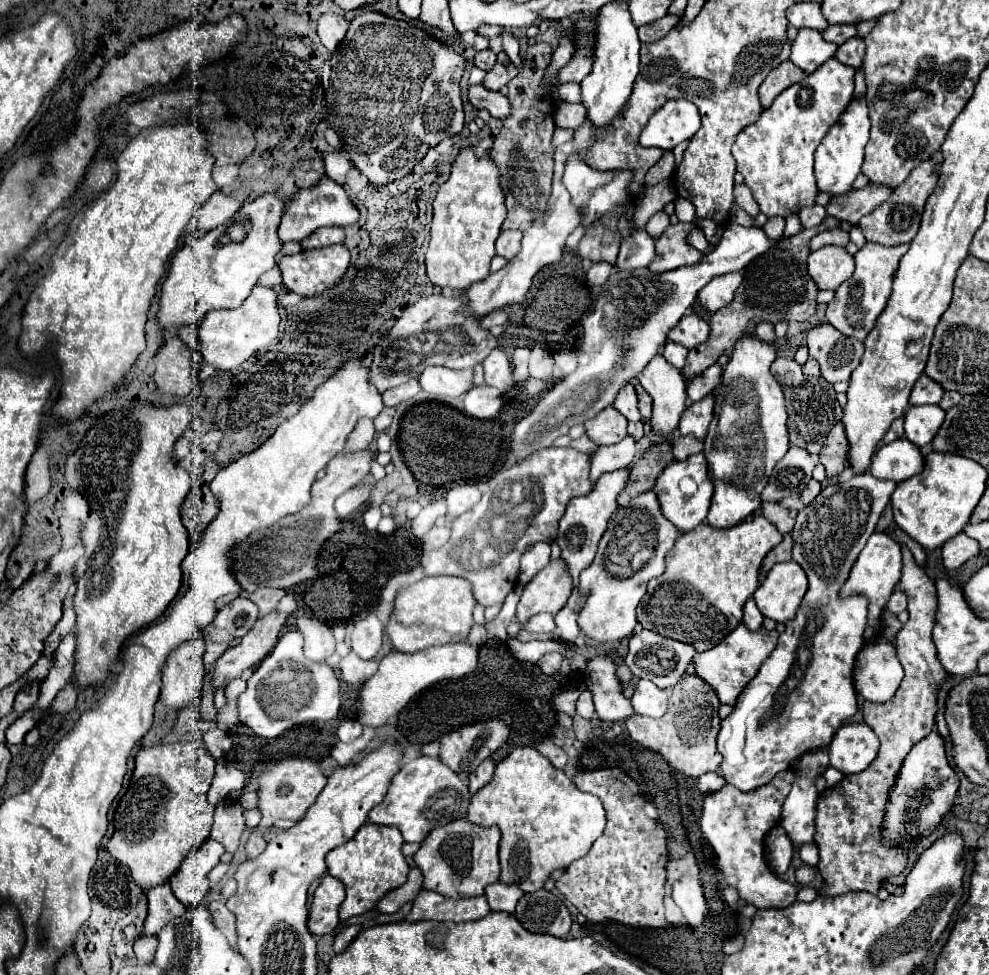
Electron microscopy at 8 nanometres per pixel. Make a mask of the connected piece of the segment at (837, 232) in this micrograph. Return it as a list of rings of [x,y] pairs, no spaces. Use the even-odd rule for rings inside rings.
[[[835,228],[835,230],[825,230],[821,234],[817,234],[813,240],[811,240],[811,250],[817,250],[821,246],[827,246],[827,244],[835,244],[835,246],[847,246],[849,242],[849,234],[841,228]]]

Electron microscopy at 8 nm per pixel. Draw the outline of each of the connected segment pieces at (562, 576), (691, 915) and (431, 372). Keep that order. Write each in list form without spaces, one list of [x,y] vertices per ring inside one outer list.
[[[563,560],[549,562],[525,586],[521,600],[517,604],[517,614],[515,614],[517,622],[523,626],[531,616],[539,612],[557,614],[571,596],[571,590],[573,590],[571,576],[567,574]]]
[[[683,876],[673,884],[673,900],[683,910],[689,926],[699,926],[703,922],[707,904],[703,896],[701,880],[695,876]]]
[[[427,366],[419,376],[419,384],[425,392],[431,392],[431,394],[461,396],[471,388],[473,376],[471,376],[471,370],[459,372],[443,366]]]

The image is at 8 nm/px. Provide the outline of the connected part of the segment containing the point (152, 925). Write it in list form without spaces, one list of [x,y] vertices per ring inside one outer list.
[[[163,882],[155,888],[151,888],[147,892],[147,900],[149,900],[149,914],[143,924],[143,930],[147,936],[157,936],[161,932],[161,928],[171,922],[171,918],[179,918],[187,910],[173,896],[169,882]]]

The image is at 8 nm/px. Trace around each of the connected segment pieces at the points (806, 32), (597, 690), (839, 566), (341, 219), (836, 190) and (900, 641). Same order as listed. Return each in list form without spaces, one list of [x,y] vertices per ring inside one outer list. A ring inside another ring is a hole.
[[[801,28],[797,38],[791,44],[791,56],[789,60],[801,68],[803,72],[811,74],[815,72],[823,62],[835,56],[837,46],[831,42],[825,42],[821,32],[811,28]]]
[[[595,656],[585,670],[587,688],[593,694],[595,712],[603,722],[627,720],[635,714],[631,700],[623,696],[623,684],[617,678],[617,664],[609,656]]]
[[[859,474],[859,476],[853,476],[849,482],[825,486],[825,488],[819,492],[819,496],[817,496],[807,508],[799,510],[795,528],[793,528],[793,532],[791,532],[791,534],[793,534],[793,544],[795,544],[795,546],[793,546],[793,560],[805,570],[805,574],[807,574],[807,578],[809,578],[807,594],[805,594],[803,602],[801,602],[801,606],[799,606],[799,610],[797,610],[797,616],[785,624],[787,628],[785,628],[785,632],[779,636],[779,642],[777,642],[777,646],[775,646],[775,650],[771,652],[771,656],[763,662],[761,672],[759,672],[759,674],[749,682],[749,686],[739,694],[739,710],[737,710],[737,704],[735,704],[735,706],[733,706],[733,712],[731,712],[727,718],[721,720],[721,730],[719,730],[719,738],[717,738],[717,750],[719,750],[721,756],[723,756],[721,774],[723,774],[723,778],[725,778],[729,784],[733,784],[735,788],[739,788],[741,792],[749,792],[749,790],[753,790],[753,788],[759,788],[759,786],[767,784],[777,772],[787,770],[787,768],[789,768],[789,762],[795,760],[797,756],[801,756],[801,754],[805,754],[805,752],[809,752],[809,750],[815,750],[815,748],[825,748],[825,746],[829,746],[829,742],[831,742],[833,734],[837,732],[837,728],[839,728],[843,722],[847,722],[847,720],[857,712],[857,694],[855,694],[855,688],[853,688],[853,664],[855,664],[857,652],[859,652],[861,646],[863,646],[863,632],[865,632],[865,628],[867,628],[867,606],[869,606],[869,604],[867,604],[867,598],[865,598],[865,596],[847,596],[847,598],[841,598],[841,596],[839,596],[839,590],[841,590],[843,582],[847,580],[849,570],[851,570],[851,566],[853,566],[855,560],[857,560],[857,554],[859,554],[859,552],[863,550],[863,546],[867,544],[867,538],[875,532],[877,520],[879,520],[881,512],[885,510],[887,502],[891,500],[891,494],[893,494],[895,486],[897,486],[895,482],[879,480],[879,478],[871,476],[871,474]]]
[[[323,176],[315,186],[311,188],[303,188],[299,192],[295,192],[291,196],[291,200],[287,200],[287,206],[283,210],[283,220],[279,224],[279,238],[283,242],[291,242],[291,240],[303,240],[307,238],[315,228],[321,226],[349,226],[355,224],[359,220],[359,210],[351,204],[345,188],[337,182],[333,182],[331,178]]]
[[[853,98],[851,104],[845,108],[843,116],[831,126],[827,136],[815,150],[815,178],[821,192],[829,192],[833,196],[845,194],[851,190],[853,180],[861,172],[863,164],[863,150],[869,142],[869,116],[867,116],[867,102],[865,98]]]
[[[903,546],[903,576],[899,582],[899,588],[909,596],[909,622],[899,630],[897,634],[897,656],[899,662],[905,666],[905,678],[899,686],[899,692],[887,702],[887,704],[863,704],[863,720],[867,722],[869,728],[877,734],[881,740],[881,748],[877,754],[877,760],[869,764],[859,776],[843,776],[839,786],[827,788],[823,794],[819,794],[817,800],[817,816],[815,816],[815,844],[819,848],[819,874],[825,882],[823,888],[819,888],[819,896],[839,896],[847,892],[871,892],[877,894],[881,884],[887,878],[899,876],[905,866],[907,866],[907,854],[915,844],[903,844],[903,848],[891,848],[891,844],[883,844],[883,816],[885,816],[885,806],[887,806],[887,796],[889,790],[895,786],[899,768],[909,754],[909,750],[915,746],[915,742],[923,740],[935,726],[935,714],[937,714],[937,694],[939,686],[943,686],[945,678],[949,676],[945,668],[941,668],[937,660],[937,650],[931,640],[931,632],[935,626],[935,612],[937,612],[937,592],[935,584],[929,580],[929,576],[915,564],[911,552],[907,546]]]

